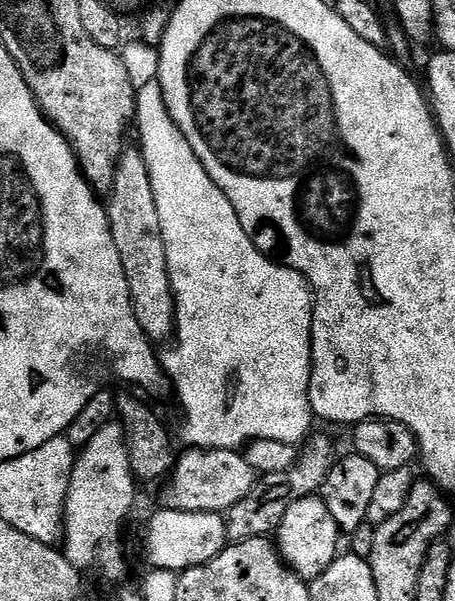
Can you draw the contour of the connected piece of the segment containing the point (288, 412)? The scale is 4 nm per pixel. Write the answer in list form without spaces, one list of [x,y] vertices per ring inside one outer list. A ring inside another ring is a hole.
[[[150,79],[136,86],[137,91],[137,115],[135,118],[135,137],[139,142],[139,148],[147,163],[147,171],[151,175],[151,191],[155,191],[155,208],[159,210],[159,227],[163,227],[163,243],[167,247],[167,271],[171,279],[171,287],[173,288],[173,302],[177,304],[177,316],[175,318],[175,340],[168,346],[170,347],[166,353],[163,353],[163,368],[166,377],[169,378],[172,388],[177,389],[177,401],[181,404],[181,413],[185,416],[185,422],[181,425],[181,437],[186,442],[186,446],[194,449],[235,449],[240,450],[249,444],[250,441],[278,441],[279,443],[287,443],[288,445],[297,445],[304,442],[310,436],[309,428],[315,424],[313,409],[309,405],[309,384],[311,383],[311,371],[313,370],[313,291],[309,287],[309,280],[305,278],[299,271],[289,269],[286,265],[280,264],[268,257],[264,257],[255,247],[255,243],[251,243],[251,239],[247,235],[247,231],[243,231],[243,223],[239,223],[239,215],[235,211],[235,207],[227,199],[227,195],[223,195],[223,191],[219,191],[219,187],[211,179],[211,175],[207,175],[207,171],[203,167],[203,163],[199,163],[199,155],[195,155],[195,151],[191,147],[191,143],[187,143],[187,135],[183,135],[183,131],[179,131],[179,127],[175,123],[175,119],[171,119],[171,111],[167,111],[167,103],[163,99],[163,87],[160,81]]]

